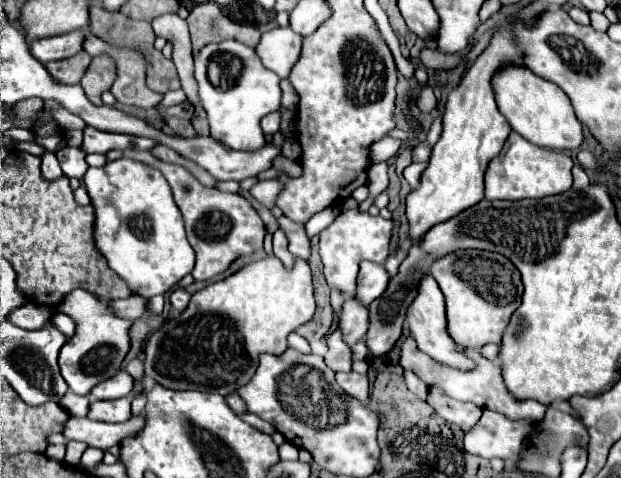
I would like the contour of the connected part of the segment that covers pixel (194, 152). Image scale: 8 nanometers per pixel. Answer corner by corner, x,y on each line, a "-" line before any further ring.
175,136
177,138
165,138
165,142
169,142
169,146
175,146
175,150
179,154
183,154
185,158
193,158
193,162
197,162
199,166
203,166
209,174
213,174
217,180
245,180
245,178
253,178
257,174
261,174
263,170
269,170
273,160
281,154
281,148
275,144
265,144
259,150
253,152
239,152
239,150
231,150
229,146
225,146
223,142
211,138
211,136
197,136
197,138
185,138

